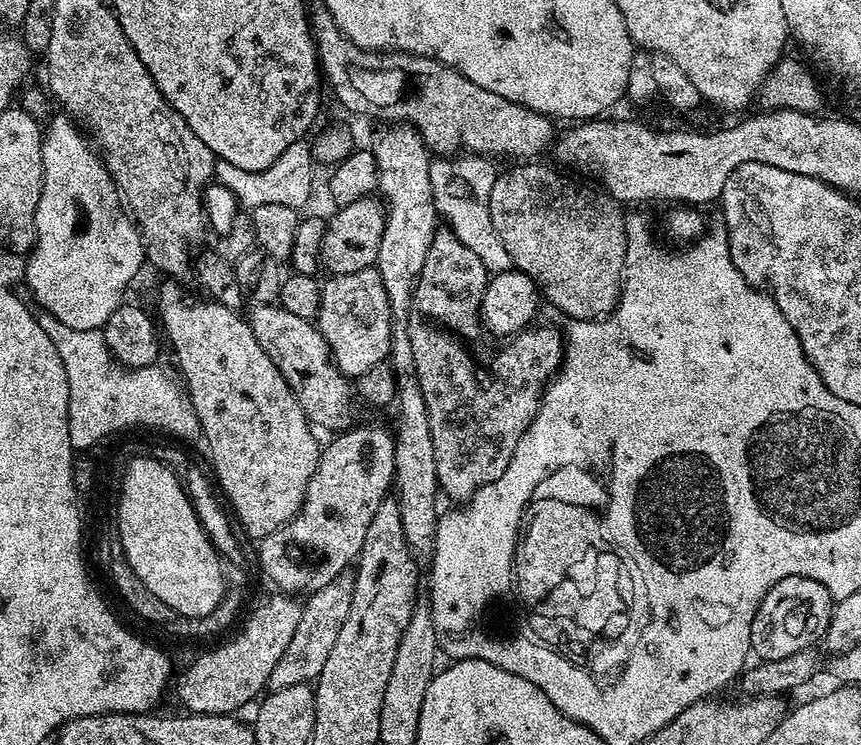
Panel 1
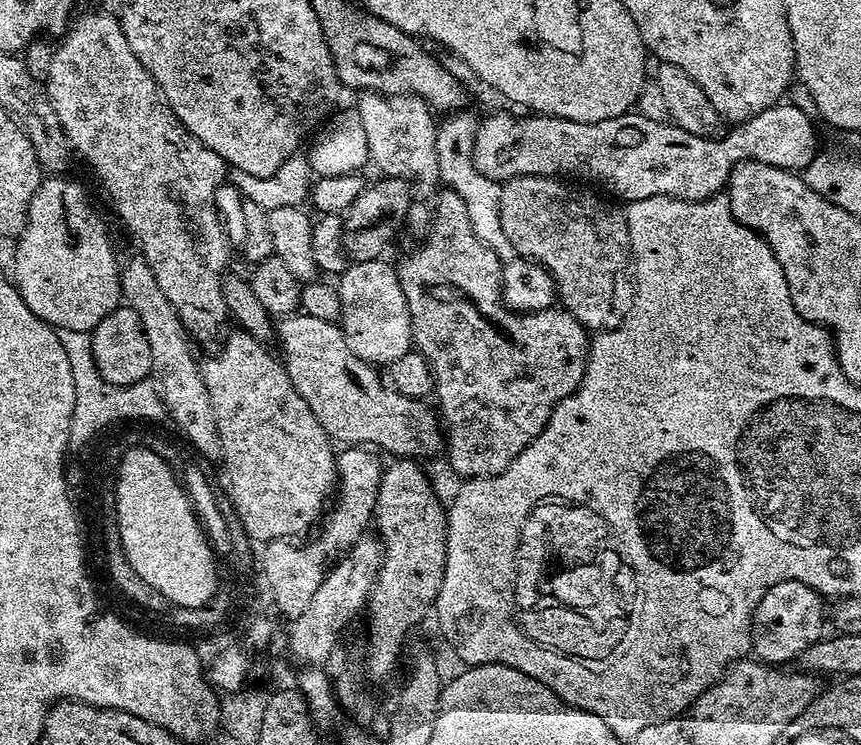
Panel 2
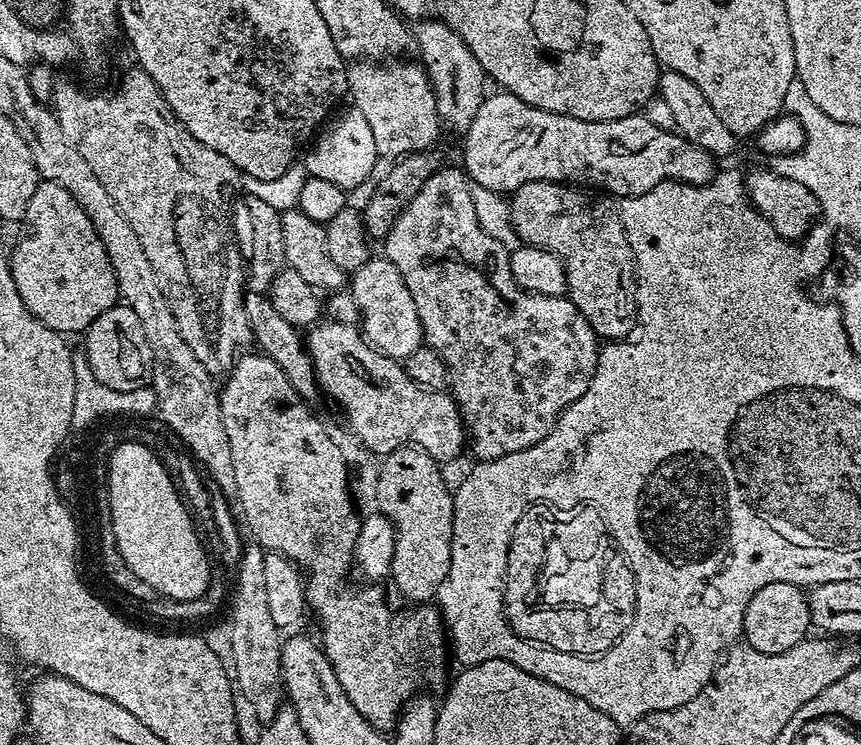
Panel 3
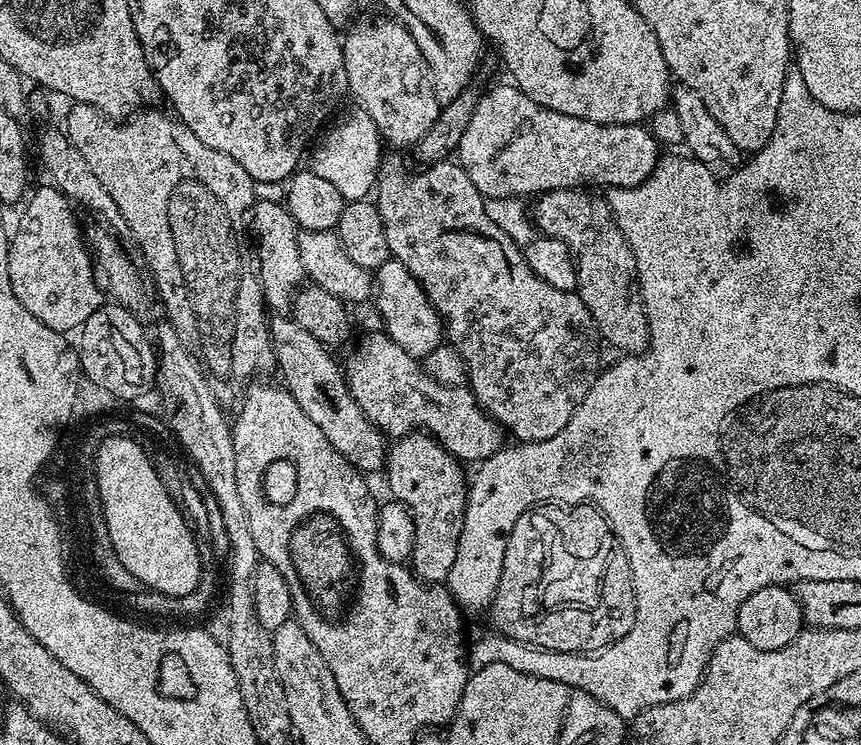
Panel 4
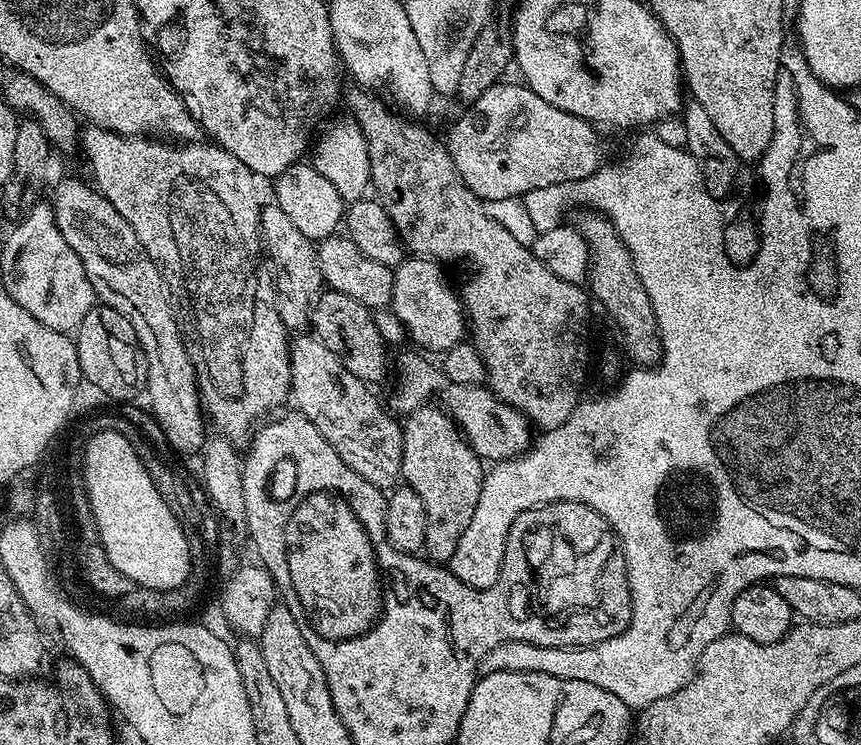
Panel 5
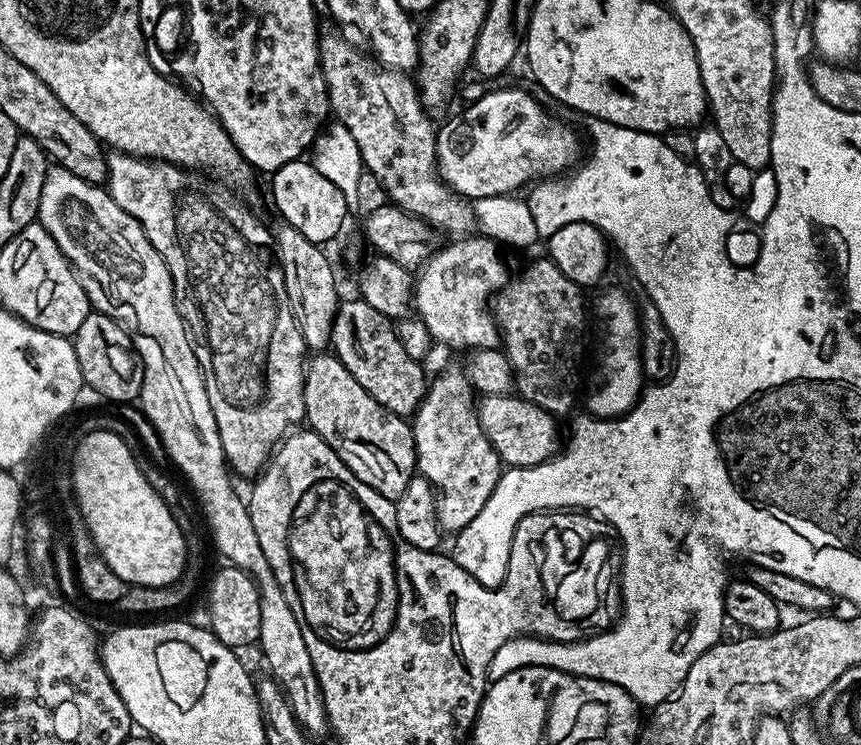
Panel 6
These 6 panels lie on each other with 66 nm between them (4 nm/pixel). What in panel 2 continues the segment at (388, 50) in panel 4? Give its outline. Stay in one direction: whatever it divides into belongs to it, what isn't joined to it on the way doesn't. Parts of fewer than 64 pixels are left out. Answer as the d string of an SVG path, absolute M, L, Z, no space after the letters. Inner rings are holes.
M360 92L358 109L366 130L368 159L381 168L384 176L400 176L424 192L440 180L436 153L437 117L421 96L385 96L383 92Z

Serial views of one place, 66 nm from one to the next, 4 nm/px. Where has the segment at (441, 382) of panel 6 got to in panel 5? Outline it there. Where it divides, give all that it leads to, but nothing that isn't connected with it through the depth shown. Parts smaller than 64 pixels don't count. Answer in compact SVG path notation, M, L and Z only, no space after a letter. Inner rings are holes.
M425 406L407 413L402 427L404 442L400 475L403 483L420 495L426 510L426 538L422 549L423 555L433 562L451 561L460 541L460 535L464 533L466 526L470 526L470 518L474 518L474 509L478 506L478 494L482 494L486 475L485 461L481 460L480 455L465 440L463 431L457 428L455 420L439 406Z

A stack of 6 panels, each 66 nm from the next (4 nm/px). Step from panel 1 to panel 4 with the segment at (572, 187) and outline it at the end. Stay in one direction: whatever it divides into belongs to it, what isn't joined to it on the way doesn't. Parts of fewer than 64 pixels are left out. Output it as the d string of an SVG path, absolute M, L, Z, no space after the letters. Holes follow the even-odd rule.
M559 188L539 193L535 197L536 205L532 208L532 220L540 227L539 231L550 238L558 238L568 244L568 249L576 259L577 296L586 302L586 310L598 325L598 332L605 341L608 340L620 354L639 354L648 349L650 326L644 309L644 299L640 293L638 279L638 256L626 242L622 230L616 221L616 215L603 195L595 196L595 191L584 188Z

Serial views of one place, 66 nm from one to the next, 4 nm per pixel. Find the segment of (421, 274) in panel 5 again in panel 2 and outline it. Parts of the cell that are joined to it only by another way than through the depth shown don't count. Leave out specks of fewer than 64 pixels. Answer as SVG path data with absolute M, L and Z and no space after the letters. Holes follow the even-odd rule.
M387 259L362 260L349 263L346 271L339 273L338 291L340 293L340 328L348 343L348 349L358 358L362 358L373 366L387 366L394 358L402 358L402 354L413 351L414 337L412 319L406 302L406 294L400 285L400 278L395 267L387 264Z

